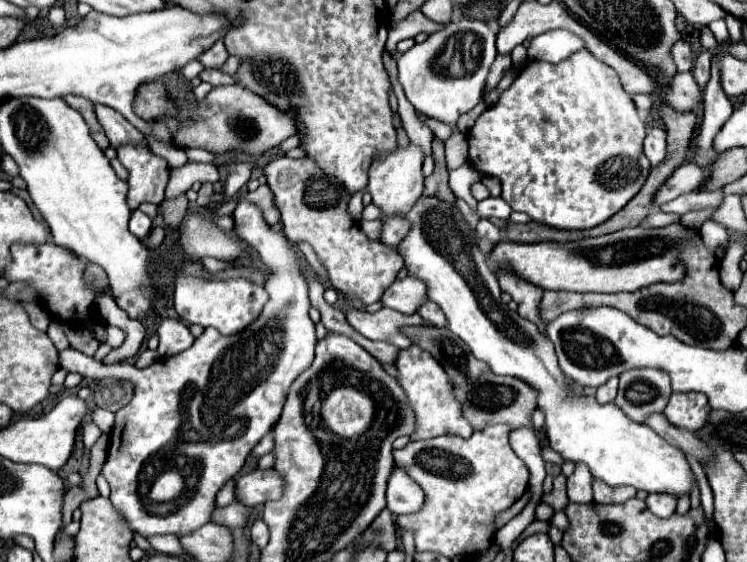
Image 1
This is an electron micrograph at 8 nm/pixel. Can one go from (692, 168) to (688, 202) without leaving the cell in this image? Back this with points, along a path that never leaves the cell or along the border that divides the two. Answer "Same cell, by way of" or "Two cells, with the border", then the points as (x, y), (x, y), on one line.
Two cells, with the border (658, 208), (663, 203), (672, 201), (682, 194), (702, 188)

